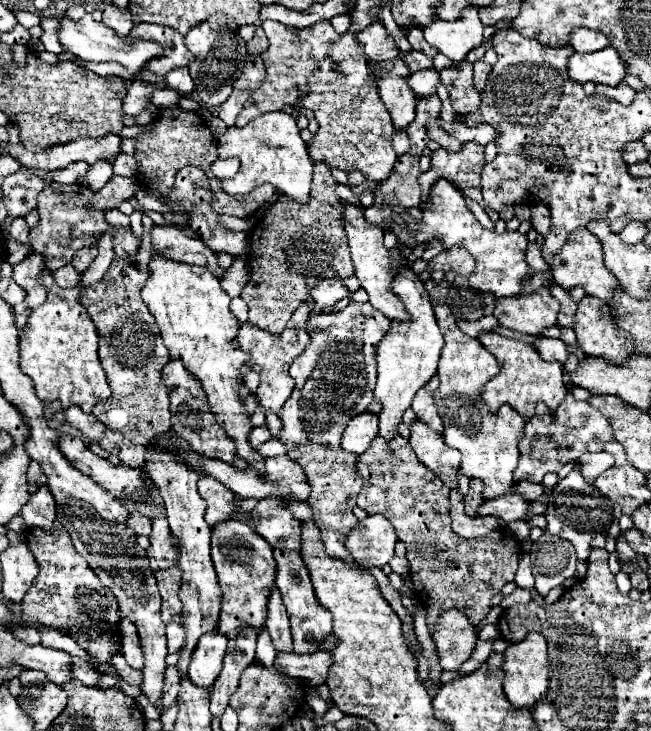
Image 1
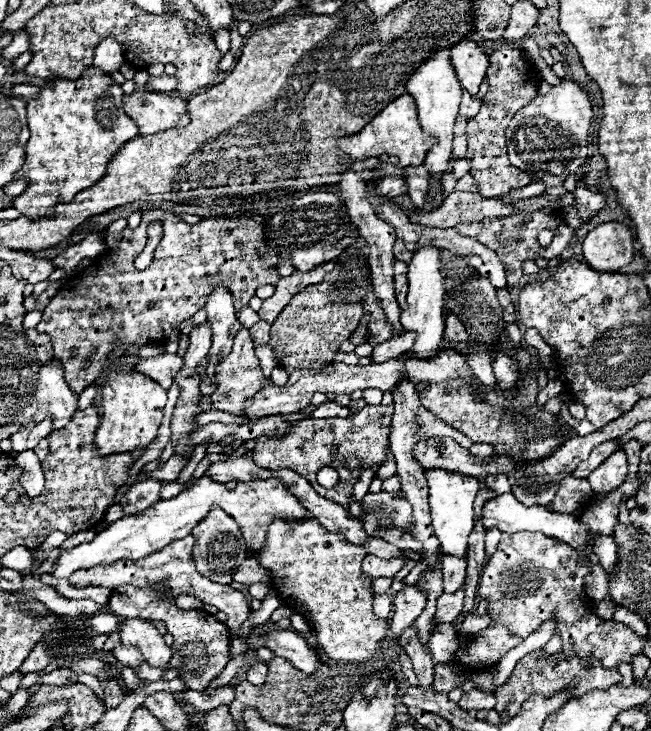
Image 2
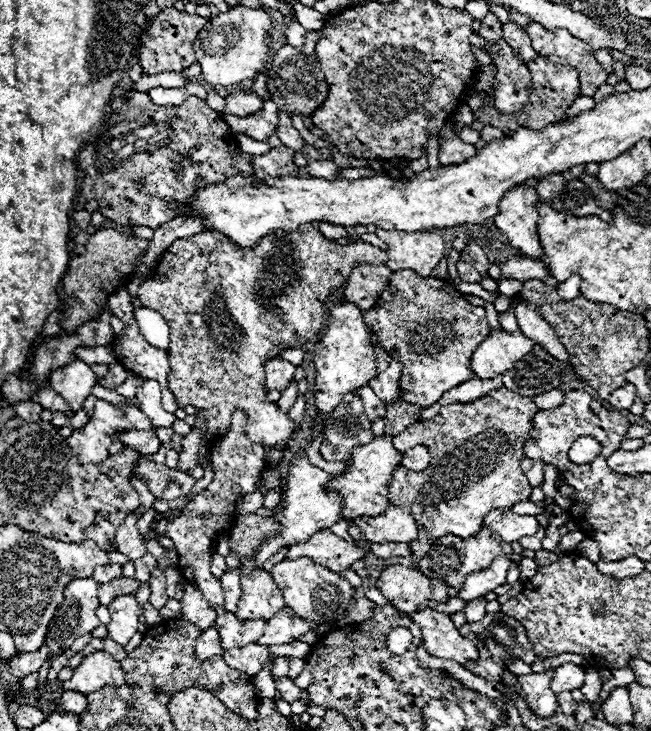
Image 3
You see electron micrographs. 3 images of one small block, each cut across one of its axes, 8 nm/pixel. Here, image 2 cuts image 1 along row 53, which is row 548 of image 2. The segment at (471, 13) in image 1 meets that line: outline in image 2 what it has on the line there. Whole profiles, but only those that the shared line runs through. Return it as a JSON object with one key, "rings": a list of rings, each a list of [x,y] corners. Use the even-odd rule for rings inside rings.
{"rings":[[[428,468],[426,480],[430,486],[430,512],[434,534],[440,540],[442,556],[466,558],[468,554],[468,534],[474,528],[474,498],[478,492],[478,480],[468,478],[460,472],[446,472],[440,468]]]}

